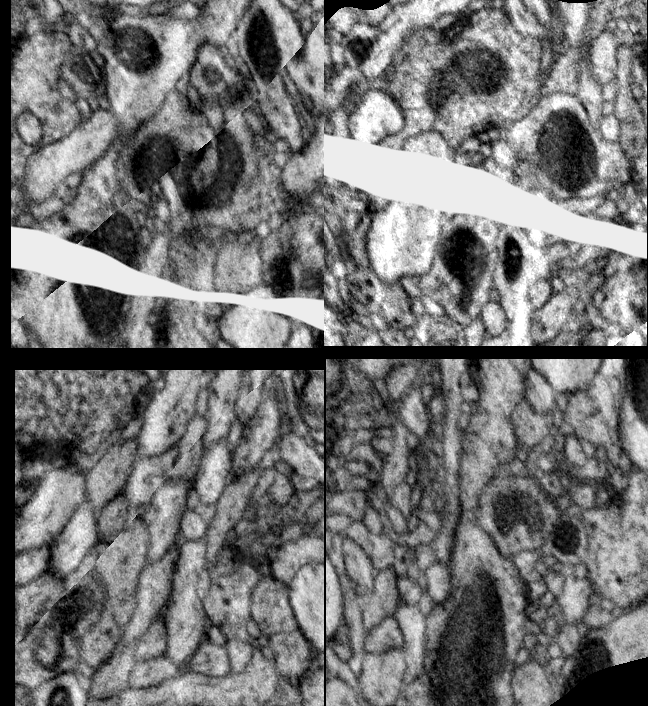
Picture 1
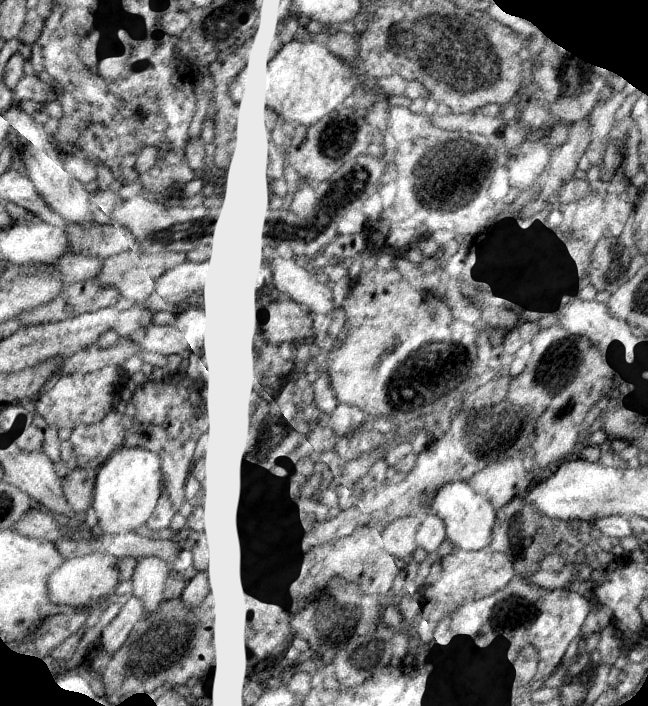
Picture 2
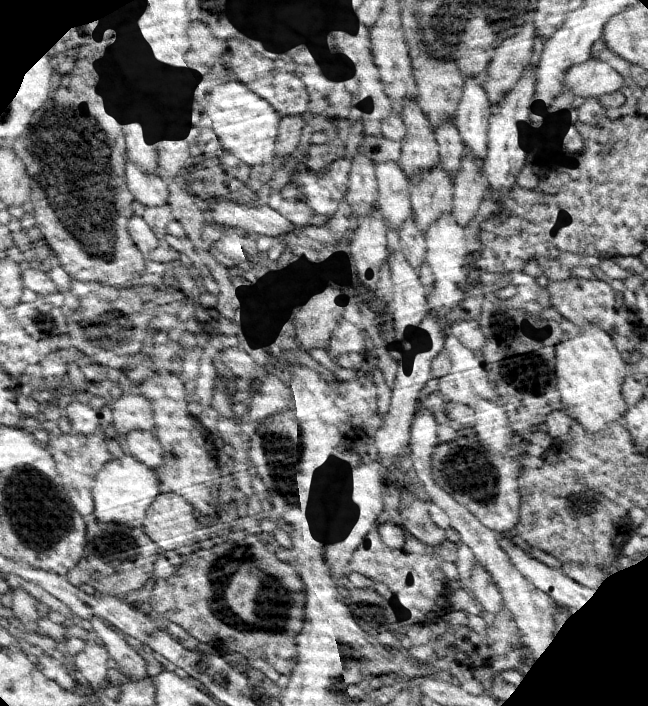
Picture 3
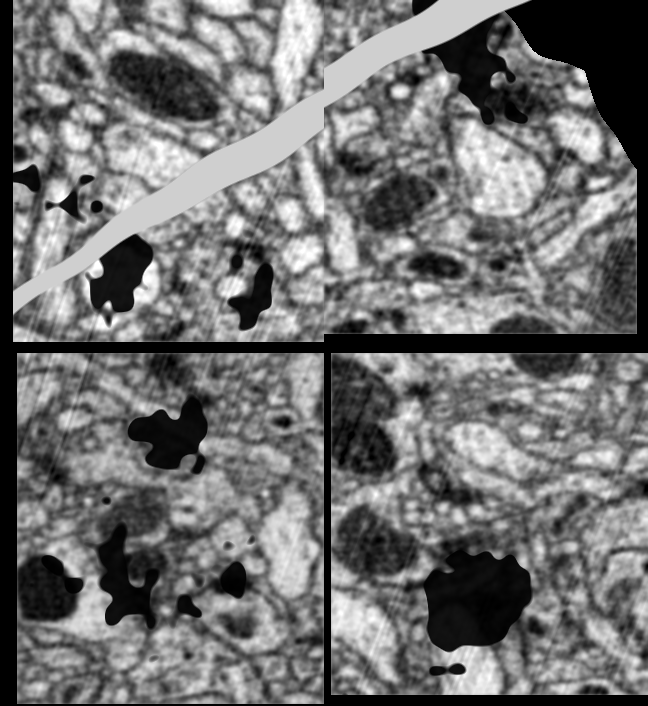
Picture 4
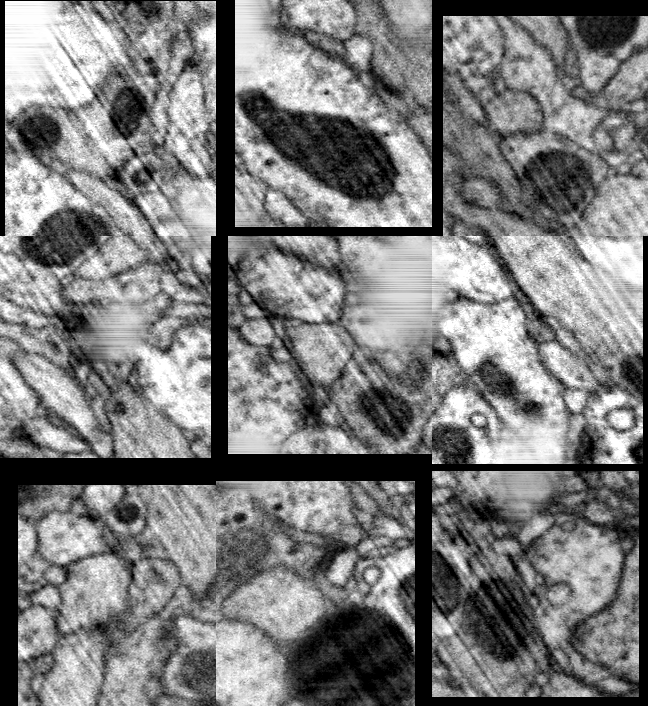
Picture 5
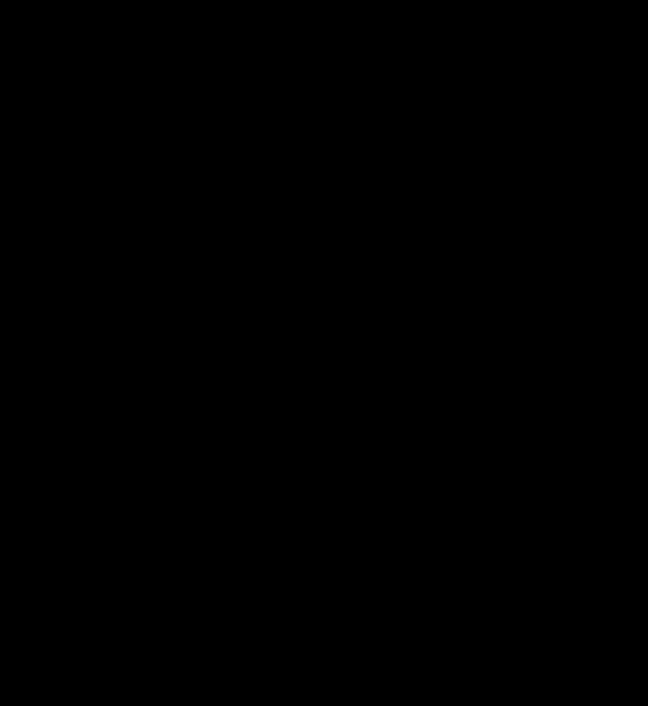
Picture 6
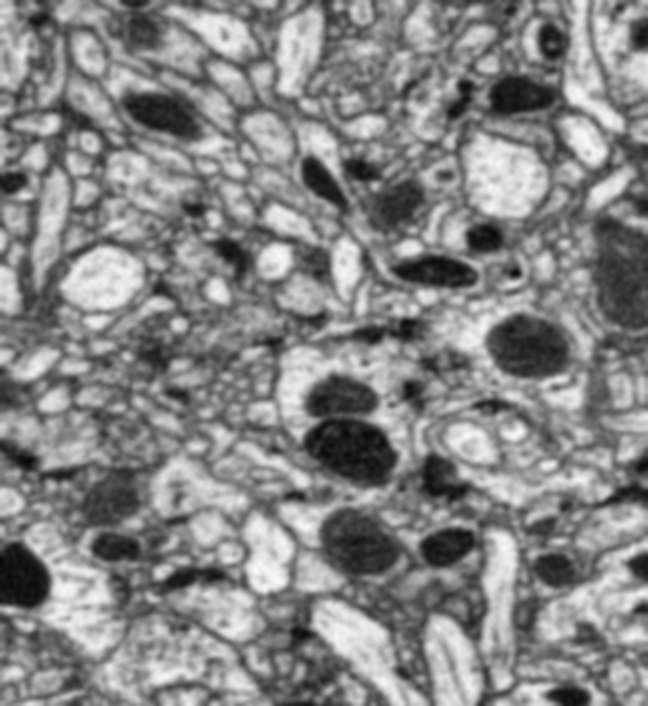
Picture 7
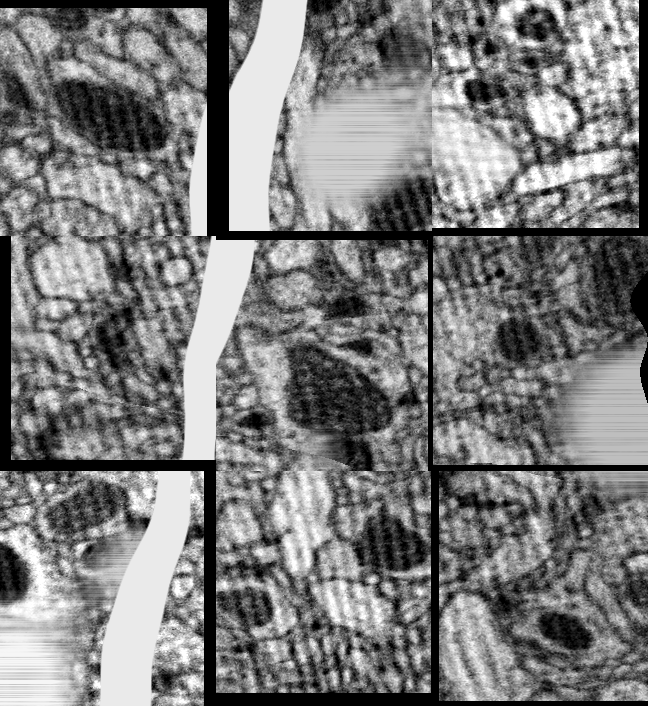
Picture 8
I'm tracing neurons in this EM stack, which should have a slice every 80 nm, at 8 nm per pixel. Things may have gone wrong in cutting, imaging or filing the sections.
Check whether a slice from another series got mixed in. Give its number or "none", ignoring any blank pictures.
5

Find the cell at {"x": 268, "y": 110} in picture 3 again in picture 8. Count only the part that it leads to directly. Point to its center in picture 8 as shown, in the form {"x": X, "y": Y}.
{"x": 69, "y": 267}

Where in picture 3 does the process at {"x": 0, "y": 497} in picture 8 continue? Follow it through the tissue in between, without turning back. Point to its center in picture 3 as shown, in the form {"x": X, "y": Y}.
{"x": 9, "y": 288}

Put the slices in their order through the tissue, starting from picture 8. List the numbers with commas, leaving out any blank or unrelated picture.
8, 4, 7, 2, 1, 3

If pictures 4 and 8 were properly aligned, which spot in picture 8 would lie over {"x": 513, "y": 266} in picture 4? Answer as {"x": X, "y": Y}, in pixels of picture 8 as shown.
{"x": 506, "y": 261}

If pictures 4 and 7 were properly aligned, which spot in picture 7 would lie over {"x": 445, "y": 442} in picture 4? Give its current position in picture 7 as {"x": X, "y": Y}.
{"x": 432, "y": 444}

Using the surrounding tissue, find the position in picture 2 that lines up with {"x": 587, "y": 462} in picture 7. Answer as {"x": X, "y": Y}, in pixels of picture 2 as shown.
{"x": 589, "y": 202}

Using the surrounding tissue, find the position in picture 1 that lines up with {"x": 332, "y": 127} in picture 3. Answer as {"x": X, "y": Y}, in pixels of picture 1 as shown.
{"x": 241, "y": 550}

